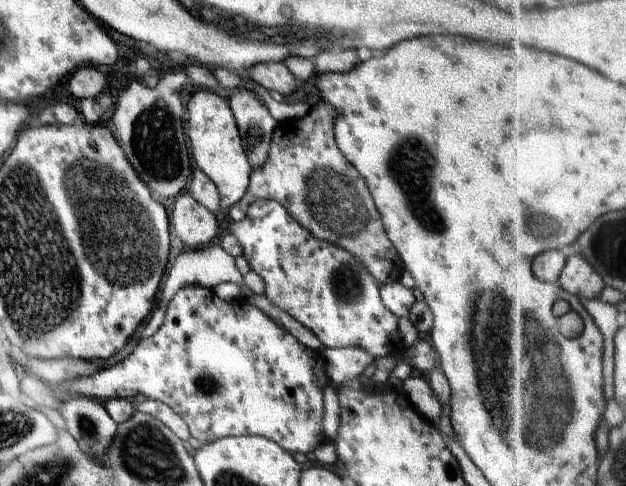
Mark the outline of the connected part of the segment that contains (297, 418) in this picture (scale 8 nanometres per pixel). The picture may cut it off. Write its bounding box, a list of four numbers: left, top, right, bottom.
[56,285,328,454]

